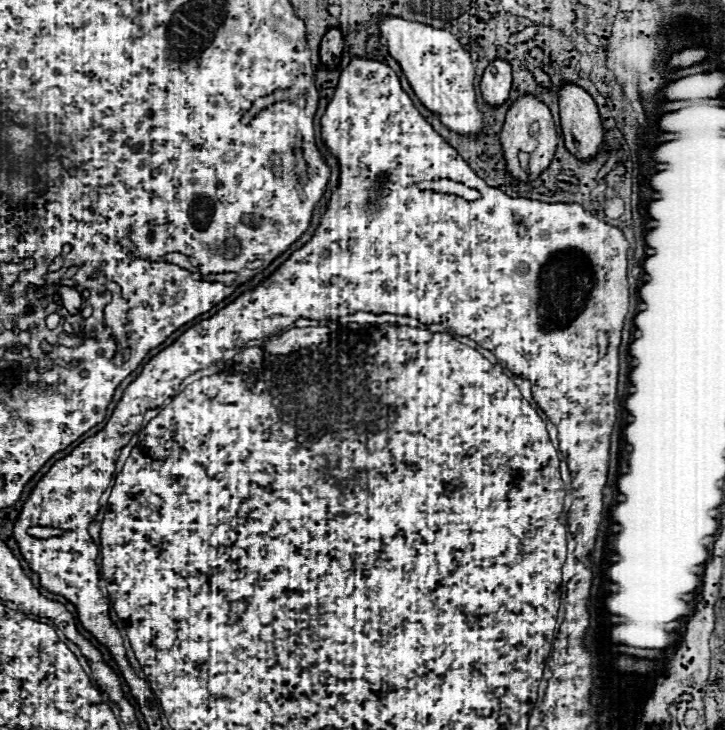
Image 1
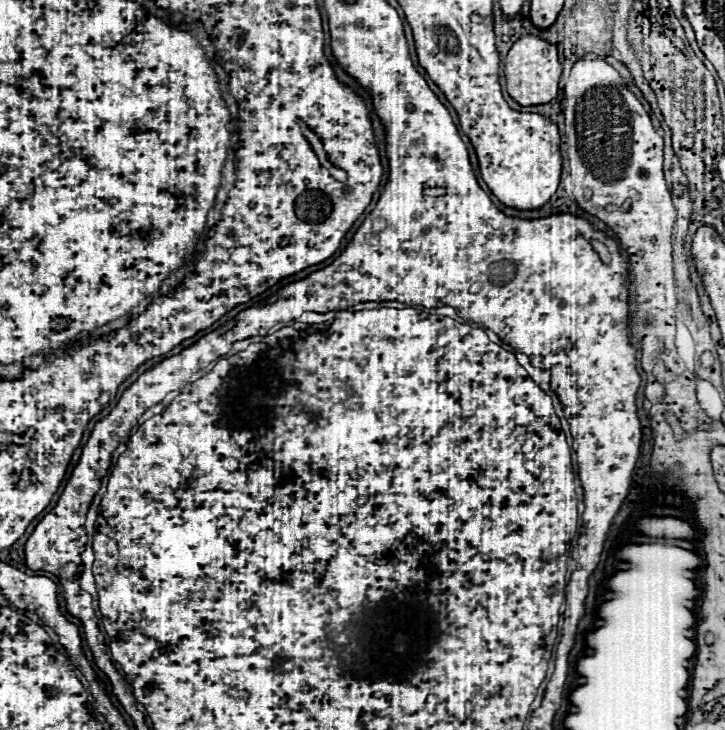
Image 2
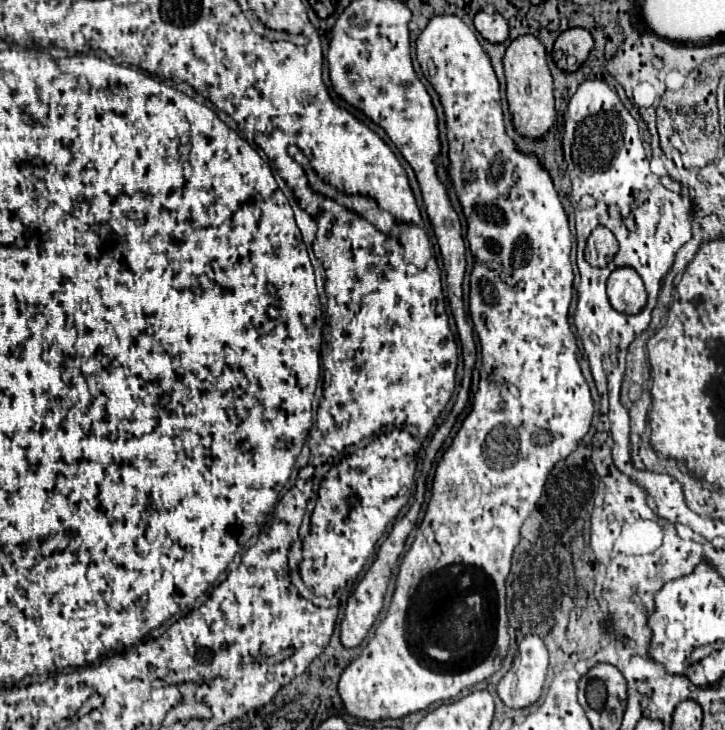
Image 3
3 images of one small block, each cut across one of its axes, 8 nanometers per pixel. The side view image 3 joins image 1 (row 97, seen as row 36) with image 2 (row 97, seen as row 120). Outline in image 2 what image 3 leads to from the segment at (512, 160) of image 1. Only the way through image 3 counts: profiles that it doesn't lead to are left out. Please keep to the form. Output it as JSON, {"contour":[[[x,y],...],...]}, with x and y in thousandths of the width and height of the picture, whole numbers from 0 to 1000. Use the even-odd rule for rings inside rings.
{"contour":[[[720,49],[709,58],[709,63],[703,66],[701,77],[698,77],[698,121],[701,129],[717,140],[720,145],[731,145],[731,142],[753,142],[759,137],[767,134],[770,129],[770,112],[772,112],[772,101],[775,101],[775,88],[770,82],[770,68],[764,60],[742,52],[742,49]]]}

